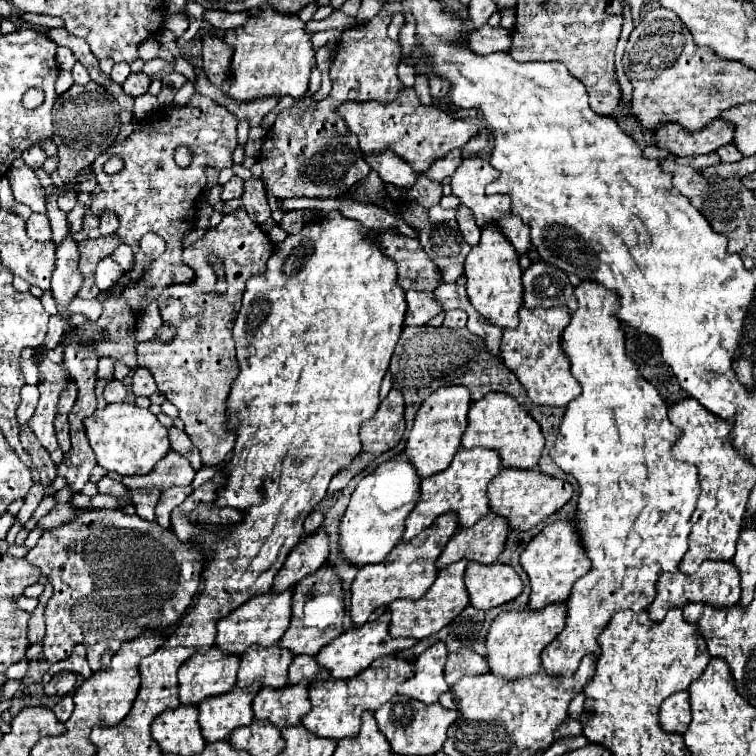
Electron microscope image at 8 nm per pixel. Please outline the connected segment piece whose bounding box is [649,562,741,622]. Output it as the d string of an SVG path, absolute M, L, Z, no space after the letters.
M703 562L701 570L697 570L697 574L687 576L681 572L665 572L661 574L661 578L657 580L657 596L653 600L653 604L649 606L649 616L651 620L663 620L667 610L673 606L685 606L689 602L709 602L713 606L733 606L739 596L741 596L741 576L737 574L737 568L733 566L733 562Z

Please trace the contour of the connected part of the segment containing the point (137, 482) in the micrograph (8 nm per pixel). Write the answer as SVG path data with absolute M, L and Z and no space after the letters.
M169 452L165 458L161 458L161 462L157 462L157 466L149 474L137 478L123 478L123 484L127 490L163 492L173 486L189 486L193 482L193 476L195 470L189 466L189 462L175 452Z

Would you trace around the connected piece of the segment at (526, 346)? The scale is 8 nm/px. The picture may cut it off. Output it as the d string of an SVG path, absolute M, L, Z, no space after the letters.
M521 306L519 325L515 330L503 330L501 358L505 366L519 378L531 402L541 406L567 406L581 392L579 382L569 372L569 360L561 348L561 332L571 322L567 306L557 308L525 308Z

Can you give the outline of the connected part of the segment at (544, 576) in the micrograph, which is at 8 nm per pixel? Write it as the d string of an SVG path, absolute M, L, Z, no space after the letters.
M557 520L547 524L521 552L521 566L531 580L529 608L539 610L553 602L565 602L571 594L575 580L591 570L591 560L587 558L585 548L579 540L581 534L577 530L575 520Z

